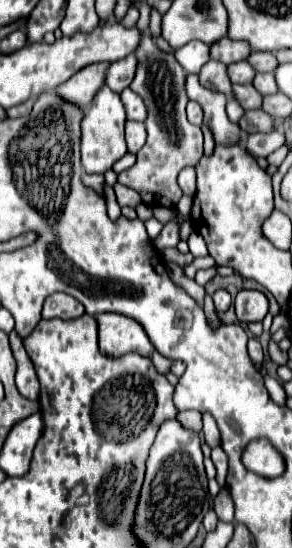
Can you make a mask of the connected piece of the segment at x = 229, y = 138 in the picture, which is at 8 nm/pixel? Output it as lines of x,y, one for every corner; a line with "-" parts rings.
195,74
187,76
187,96
195,100
203,108
203,124
213,132
215,144
231,146
239,144
241,128
227,118
225,112
225,96
219,92
209,92
209,88
201,88

